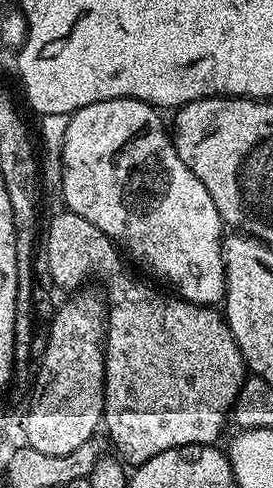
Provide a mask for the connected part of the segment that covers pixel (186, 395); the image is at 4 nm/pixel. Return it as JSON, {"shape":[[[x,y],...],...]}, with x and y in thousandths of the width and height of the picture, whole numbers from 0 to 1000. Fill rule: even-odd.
{"shape":[[[253,432],[223,434],[187,449],[183,463],[168,469],[168,551],[183,557],[183,568],[205,582],[256,592],[242,596],[271,596],[289,588],[311,586],[300,582],[326,568],[348,568],[388,590],[388,600],[381,598],[381,734],[388,746],[388,785],[374,793],[374,842],[381,848],[381,879],[403,885],[403,895],[418,902],[421,916],[432,918],[425,922],[429,934],[465,955],[502,957],[601,924],[784,912],[795,906],[795,895],[810,891],[828,863],[835,871],[835,848],[853,840],[857,820],[872,814],[879,793],[897,785],[908,770],[901,740],[886,734],[879,711],[835,670],[824,648],[795,631],[758,629],[751,625],[711,625],[696,617],[670,617],[648,605],[626,605],[619,609],[615,602],[590,600],[586,594],[560,592],[557,586],[531,584],[520,576],[502,576],[462,553],[462,543],[447,537],[451,520],[440,516],[436,504],[407,494],[396,482],[381,482],[381,473],[366,473],[366,465],[337,465],[337,457],[322,457],[322,449],[293,449],[293,441],[278,441],[275,436]]]}

